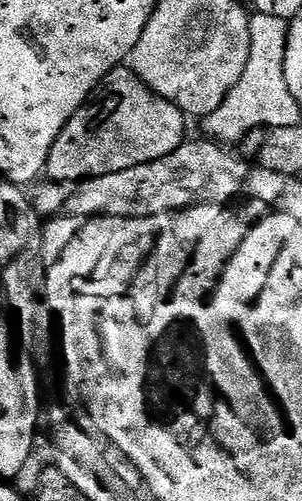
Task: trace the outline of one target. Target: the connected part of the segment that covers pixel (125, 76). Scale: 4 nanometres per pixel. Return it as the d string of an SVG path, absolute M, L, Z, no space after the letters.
M132 69L111 70L102 86L105 98L85 104L56 141L48 157L46 174L49 179L110 176L112 170L134 168L137 162L153 162L184 145L186 115L170 100L159 98Z

